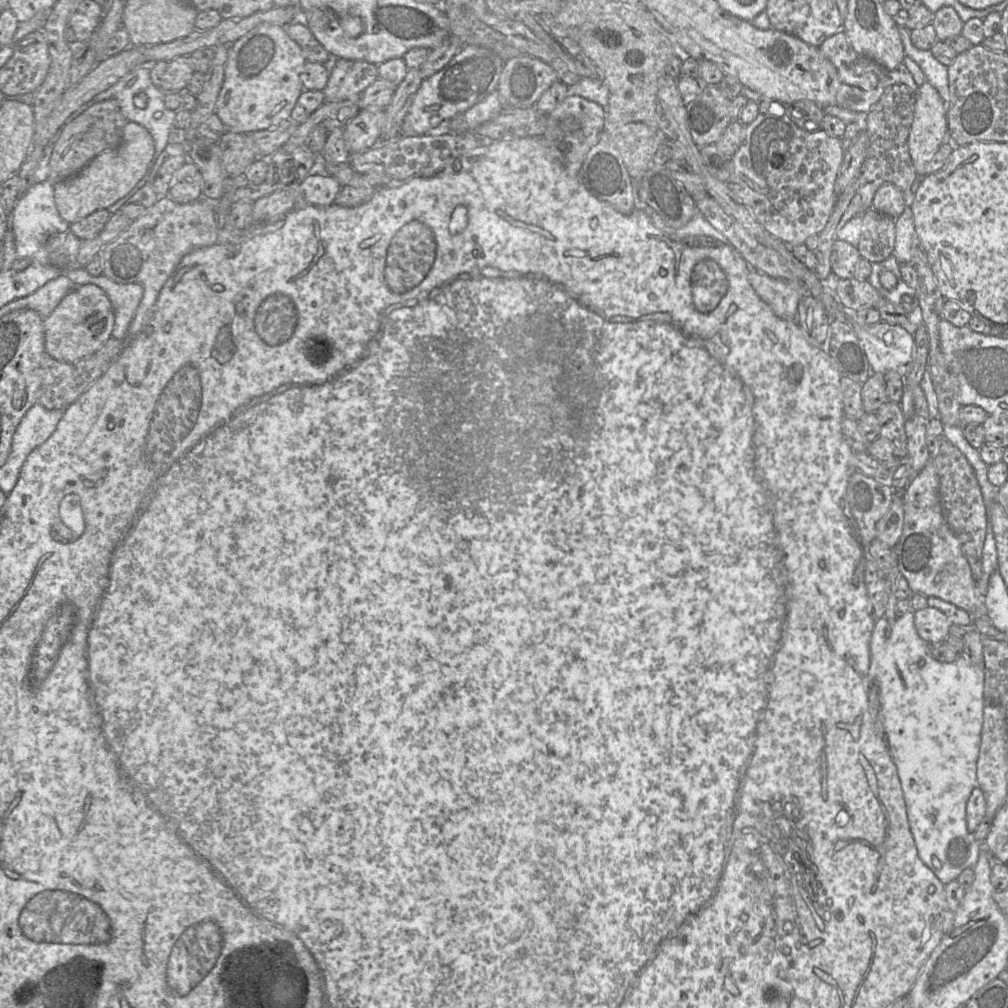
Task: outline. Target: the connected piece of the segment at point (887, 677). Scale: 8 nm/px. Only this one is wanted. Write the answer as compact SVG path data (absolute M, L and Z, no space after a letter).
M907 612L894 621L888 620L889 629L886 630L886 637L883 638L882 645L872 645L872 641L870 641L870 678L874 682L875 688L879 694L881 705L881 727L884 729L885 738L898 771L906 804L908 823L918 850L918 856L938 877L938 879L946 885L952 880L957 879L961 872L966 868L974 868L983 848L983 842L978 842L973 833L968 831L966 806L973 789L978 786L977 761L980 752L983 713L985 707L984 666L972 664L961 654L952 663L942 663L934 659L929 652L929 643L923 640L917 633L913 613L914 612Z

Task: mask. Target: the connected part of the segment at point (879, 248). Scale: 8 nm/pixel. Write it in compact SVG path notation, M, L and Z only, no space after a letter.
M869 209L862 213L862 228L858 244L860 256L870 263L887 259L894 250L895 220Z

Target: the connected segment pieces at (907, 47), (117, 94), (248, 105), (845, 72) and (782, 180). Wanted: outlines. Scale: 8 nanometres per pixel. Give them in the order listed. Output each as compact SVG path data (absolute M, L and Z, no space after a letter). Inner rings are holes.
M898 26L905 55L910 57L921 68L927 81L938 91L948 112L950 92L948 85L948 67L939 62L930 50L916 48L910 38L911 30Z
M142 66L134 69L133 71L122 77L110 88L93 97L93 99L87 102L76 113L77 118L79 115L81 115L84 111L92 107L94 104L104 100L114 99L118 102L123 116L128 121L138 123L145 127L154 140L155 153L147 167L145 175L137 182L137 184L130 190L130 192L128 192L124 197L122 197L113 205L107 208L110 214L115 213L117 210L119 210L140 188L142 188L147 183L158 156L168 144L168 137L170 137L174 128L174 119L176 111L169 110L165 107L164 97L165 94L158 87L153 85L150 79L150 66ZM157 111L160 111L162 113L162 116L159 119L156 119L154 117L154 113Z
M262 24L229 45L224 81L215 104L215 113L228 131L249 134L272 129L290 119L298 97L304 90L300 74L306 63L301 48L286 33L283 26Z
M842 29L828 37L819 46L819 50L837 69L839 88L835 105L840 108L865 115L880 100L888 87L905 84L915 93L919 88L904 63L901 63L896 69L889 70L874 60L859 54L853 49Z
M772 101L768 112L759 112L755 120L745 126L745 139L732 157L733 173L730 177L728 186L733 194L751 211L754 218L762 224L770 234L782 240L789 247L805 244L808 237L818 235L825 228L833 212L837 202L834 186L844 154L845 151L842 148L840 138L831 137L824 130L809 133L799 128L788 116L787 107L783 103Z

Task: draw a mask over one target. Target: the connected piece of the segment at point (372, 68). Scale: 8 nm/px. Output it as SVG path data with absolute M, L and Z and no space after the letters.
M334 59L330 64L327 85L323 89L325 101L357 99L378 78L378 68L375 64L363 60Z

